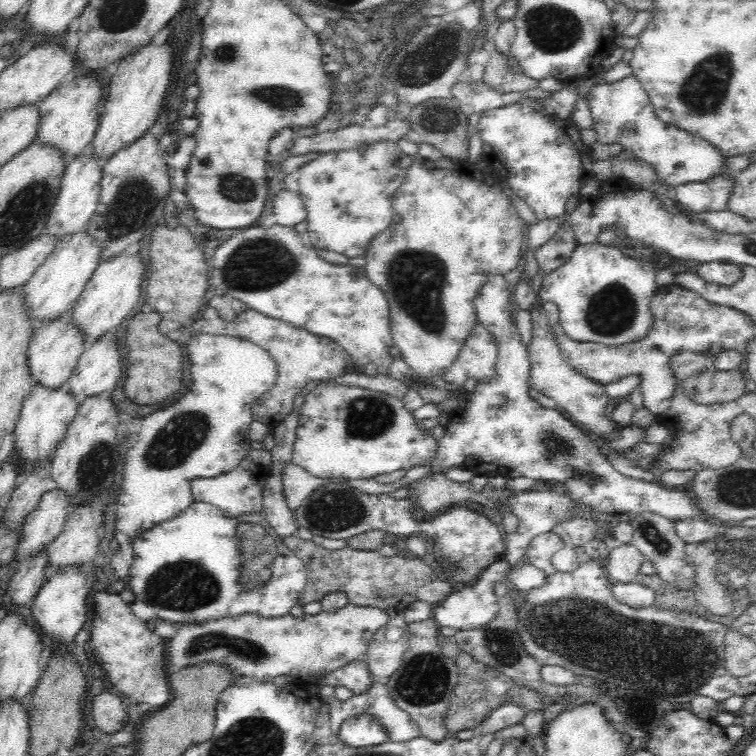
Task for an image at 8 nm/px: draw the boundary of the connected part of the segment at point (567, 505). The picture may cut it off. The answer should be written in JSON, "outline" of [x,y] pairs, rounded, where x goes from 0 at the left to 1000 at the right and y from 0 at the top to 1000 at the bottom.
{"outline":[[[738,647],[731,649],[681,649],[671,661],[671,667],[672,675],[688,687],[685,701],[680,706],[668,708],[665,713],[668,729],[664,739],[675,747],[690,745],[693,731],[700,726],[700,720],[705,712],[728,704],[729,696],[733,696],[733,692],[738,693],[742,688],[759,684],[758,677],[755,677],[755,661]]]}

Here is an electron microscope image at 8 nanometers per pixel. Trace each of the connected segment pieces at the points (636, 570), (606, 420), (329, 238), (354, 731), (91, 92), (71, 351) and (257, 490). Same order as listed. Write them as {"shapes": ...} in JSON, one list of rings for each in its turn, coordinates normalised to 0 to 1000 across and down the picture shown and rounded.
{"shapes":[[[[835,720],[817,721],[806,729],[803,754],[806,772],[833,771],[847,759],[852,734]]],[[[704,407],[702,423],[705,447],[704,455],[698,459],[701,513],[708,513],[712,519],[730,526],[737,540],[746,545],[754,557],[765,563],[772,563],[771,569],[776,569],[776,574],[788,574],[795,583],[817,582],[817,574],[821,573],[823,566],[802,548],[800,540],[806,526],[800,520],[800,512],[754,487],[754,483],[743,474],[742,463],[728,437],[725,415],[720,414],[718,409]]],[[[500,188],[495,193],[481,193],[474,198],[452,198],[426,204],[397,224],[394,245],[397,261],[406,282],[405,307],[410,323],[421,333],[442,332],[460,341],[483,337],[495,319],[495,312],[509,308],[519,291],[519,255],[533,241],[537,217],[530,212],[532,200],[524,188]]],[[[487,946],[452,955],[446,968],[446,979],[460,989],[497,987],[511,978],[511,967]]],[[[106,97],[102,104],[89,108],[77,122],[69,122],[49,138],[52,155],[45,187],[77,198],[83,217],[90,218],[98,209],[118,201],[132,157],[127,147],[127,140],[132,138],[134,122],[130,103],[132,101]]],[[[90,417],[67,429],[53,431],[41,444],[34,470],[41,507],[63,516],[77,516],[93,500],[111,464],[110,447],[90,423]]],[[[323,606],[310,622],[287,631],[255,632],[251,651],[259,664],[274,664],[286,669],[299,684],[312,685],[328,677],[344,677],[347,672],[348,639],[354,630],[356,618],[339,614],[331,606]]]]}

